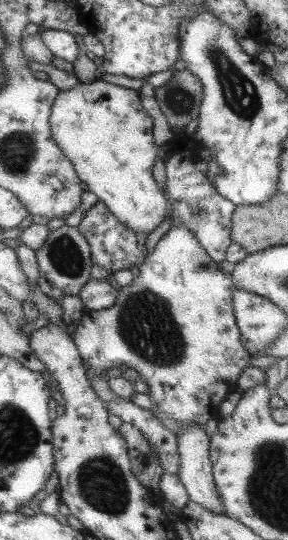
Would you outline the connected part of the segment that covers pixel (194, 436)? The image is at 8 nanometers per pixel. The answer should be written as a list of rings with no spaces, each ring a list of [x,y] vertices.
[[[187,423],[179,427],[179,431],[174,433],[177,439],[178,468],[177,476],[186,490],[188,499],[212,513],[223,513],[222,502],[219,500],[217,489],[211,474],[211,464],[209,456],[209,437],[206,436],[202,427],[196,427],[195,423]]]

